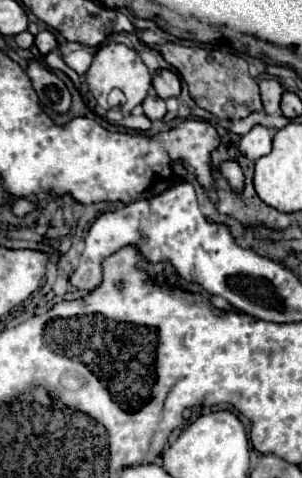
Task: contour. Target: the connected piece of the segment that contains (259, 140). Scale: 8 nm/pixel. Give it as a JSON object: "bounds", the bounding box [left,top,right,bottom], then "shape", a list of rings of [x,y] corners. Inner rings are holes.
{"bounds":[239,125,271,161],"shape":[[[255,125],[247,135],[241,137],[239,151],[251,161],[257,161],[259,157],[267,155],[271,151],[271,131],[267,127]]]}

